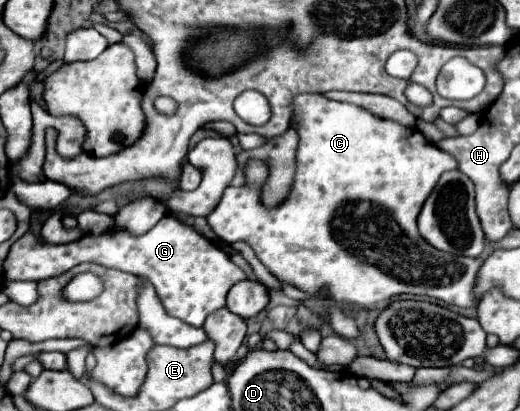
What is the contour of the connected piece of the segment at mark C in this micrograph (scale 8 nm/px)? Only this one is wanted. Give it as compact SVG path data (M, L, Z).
M299 94L295 98L295 116L299 122L297 134L299 134L299 148L297 148L297 172L295 172L295 182L291 188L291 194L287 196L287 200L277 206L277 208L263 208L261 200L259 200L259 188L267 178L267 166L259 160L253 160L245 166L245 174L247 174L247 184L241 188L233 188L229 186L221 198L221 202L217 204L217 208L207 216L209 226L213 228L213 232L217 234L217 238L221 238L227 244L233 244L237 240L249 242L251 248L255 250L257 258L285 284L291 284L311 296L317 294L327 294L329 300L333 302L351 302L351 304L359 304L363 308L373 308L377 302L389 300L397 294L417 294L417 296L431 296L437 300L443 300L447 304L453 304L457 308L477 308L479 304L479 296L475 296L475 284L477 284L477 272L483 264L481 258L467 258L467 256L453 256L453 254L445 254L433 246L429 246L417 232L417 214L421 212L423 202L427 200L427 196L431 194L431 190L435 188L439 176L445 170L455 170L457 168L457 160L451 158L451 154L447 154L445 150L441 150L437 144L433 144L431 140L427 140L417 128L407 128L399 122L393 120L383 120L375 114L371 114L365 108L359 108L355 104L347 104L347 102L335 102L335 100L327 100L321 94Z

